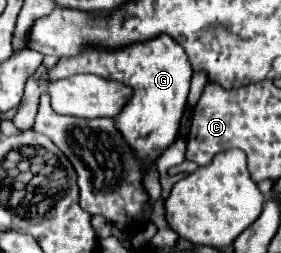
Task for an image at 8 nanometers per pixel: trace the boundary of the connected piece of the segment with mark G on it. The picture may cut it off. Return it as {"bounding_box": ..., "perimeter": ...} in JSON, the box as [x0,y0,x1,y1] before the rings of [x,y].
{"bounding_box":[49,36,193,170],"perimeter":[[[159,36],[115,52],[89,50],[75,58],[61,58],[59,64],[49,70],[49,80],[69,78],[73,74],[95,74],[131,86],[133,94],[129,104],[113,120],[123,140],[129,144],[129,148],[133,148],[133,154],[141,162],[143,170],[153,166],[159,156],[177,140],[193,70],[185,50],[171,36]]]}

